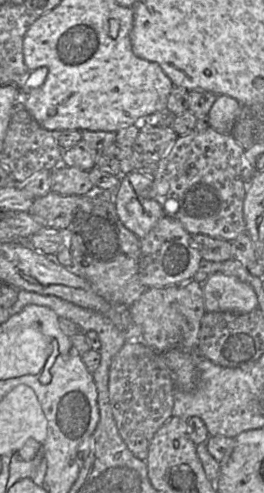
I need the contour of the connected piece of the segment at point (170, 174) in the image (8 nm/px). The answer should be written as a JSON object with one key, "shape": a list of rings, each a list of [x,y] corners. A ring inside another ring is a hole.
{"shape":[[[210,126],[203,132],[195,130],[190,134],[178,136],[169,153],[158,162],[158,170],[153,177],[151,191],[143,192],[142,195],[145,198],[155,199],[161,205],[164,216],[180,222],[192,236],[202,234],[231,242],[246,232],[243,205],[248,183],[245,181],[245,172],[243,172],[244,151],[231,134],[221,134]],[[168,200],[178,202],[179,207],[176,213],[166,209]]]}

